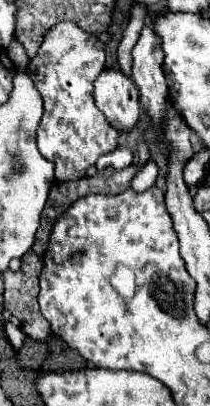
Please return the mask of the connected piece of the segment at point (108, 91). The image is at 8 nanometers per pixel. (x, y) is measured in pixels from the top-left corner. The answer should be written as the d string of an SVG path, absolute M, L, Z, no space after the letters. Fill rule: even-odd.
M107 68L95 80L95 104L113 128L127 132L141 116L139 92L121 70Z

